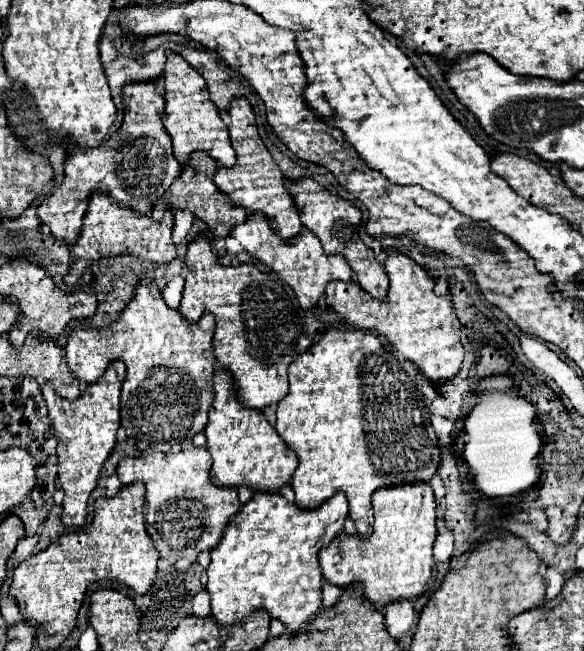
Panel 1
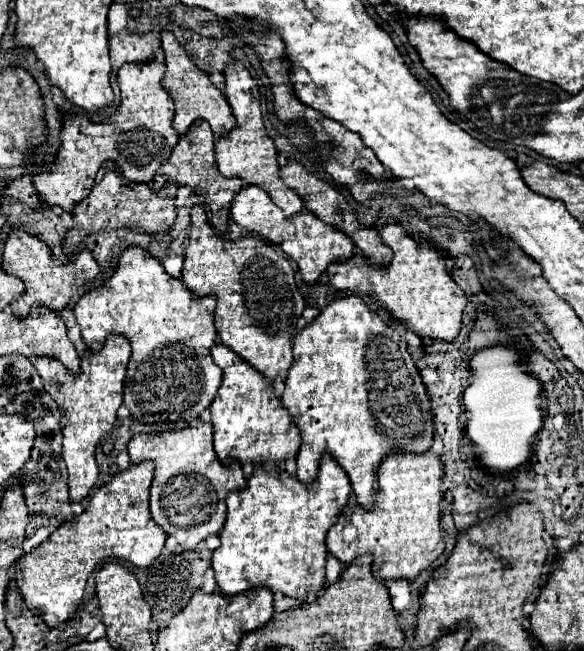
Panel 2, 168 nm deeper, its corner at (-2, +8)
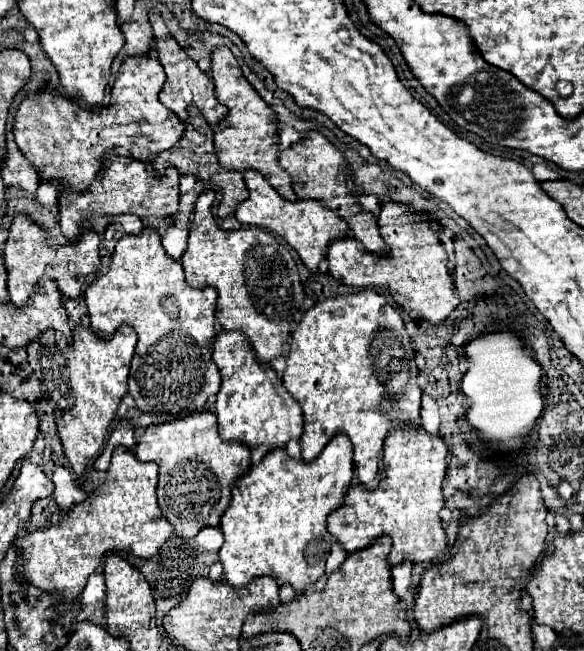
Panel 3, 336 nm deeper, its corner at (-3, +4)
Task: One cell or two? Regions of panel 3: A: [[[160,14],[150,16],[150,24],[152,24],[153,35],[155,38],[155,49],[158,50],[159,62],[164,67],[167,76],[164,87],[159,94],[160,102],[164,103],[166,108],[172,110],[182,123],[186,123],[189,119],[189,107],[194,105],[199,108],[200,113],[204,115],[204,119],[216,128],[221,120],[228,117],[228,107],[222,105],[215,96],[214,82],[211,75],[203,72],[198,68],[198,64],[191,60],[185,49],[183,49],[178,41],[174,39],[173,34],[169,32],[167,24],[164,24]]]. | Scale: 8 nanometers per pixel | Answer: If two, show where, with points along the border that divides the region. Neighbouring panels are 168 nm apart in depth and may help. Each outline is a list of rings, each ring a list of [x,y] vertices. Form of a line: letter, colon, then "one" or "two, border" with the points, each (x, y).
A: one

